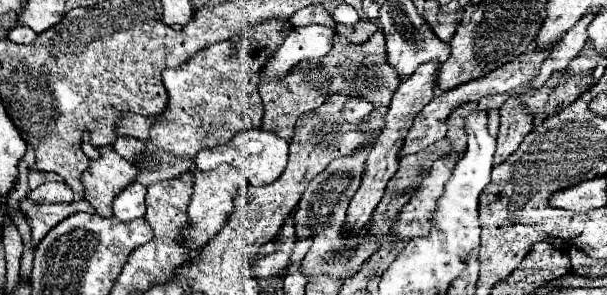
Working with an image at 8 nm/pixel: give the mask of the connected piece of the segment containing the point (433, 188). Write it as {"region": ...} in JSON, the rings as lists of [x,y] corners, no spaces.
{"region":[[[450,155],[446,159],[434,161],[430,175],[420,183],[416,195],[402,207],[402,213],[392,231],[394,235],[400,235],[404,239],[428,235],[430,217],[436,209],[436,199],[440,197],[440,191],[444,189],[444,183],[448,181],[448,175],[452,173],[452,167],[458,159],[460,155]]]}

